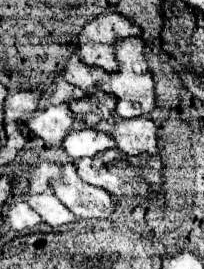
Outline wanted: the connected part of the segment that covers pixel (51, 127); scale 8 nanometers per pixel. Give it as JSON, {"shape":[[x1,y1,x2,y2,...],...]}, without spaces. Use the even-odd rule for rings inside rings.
{"shape":[[62,103,62,105,48,105,46,111,32,113,32,123,26,123,26,125,28,125,28,129,36,137,40,137,40,139,44,139,44,141,60,147,62,145,62,137,68,131,74,131,74,129,90,129,98,121,100,121,100,117,94,115,94,113,78,115,76,117,70,111,70,107,66,103]]}

